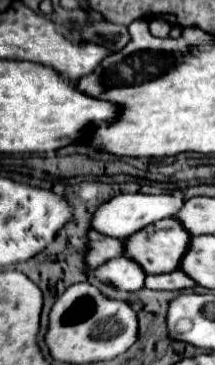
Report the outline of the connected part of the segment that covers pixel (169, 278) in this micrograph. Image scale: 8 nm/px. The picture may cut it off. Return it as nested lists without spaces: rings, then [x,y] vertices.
[[[181,270],[163,274],[163,276],[147,276],[147,282],[145,282],[145,288],[153,288],[153,290],[183,290],[193,286],[197,284]]]

